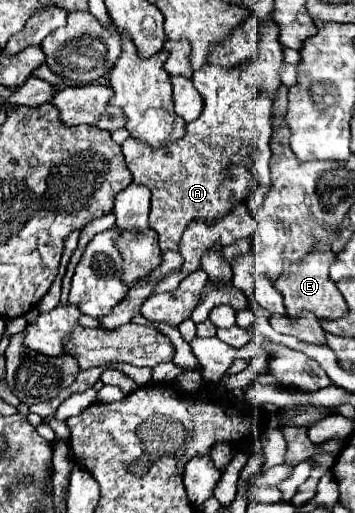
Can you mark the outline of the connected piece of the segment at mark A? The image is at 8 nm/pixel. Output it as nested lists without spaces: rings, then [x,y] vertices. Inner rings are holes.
[[[208,65],[194,73],[192,83],[204,99],[204,109],[196,121],[188,123],[188,135],[180,139],[180,143],[172,143],[172,147],[166,147],[164,151],[148,151],[148,147],[144,147],[144,143],[136,143],[136,139],[128,139],[122,145],[122,153],[126,157],[128,169],[132,171],[134,183],[146,185],[151,191],[150,227],[158,233],[160,249],[164,251],[180,249],[182,233],[192,221],[200,219],[206,223],[216,223],[218,219],[226,217],[238,203],[246,203],[250,199],[252,185],[256,181],[252,175],[252,163],[256,159],[256,137],[262,125],[270,121],[272,113],[272,101],[266,95],[260,95],[252,75],[242,67],[222,69]]]

